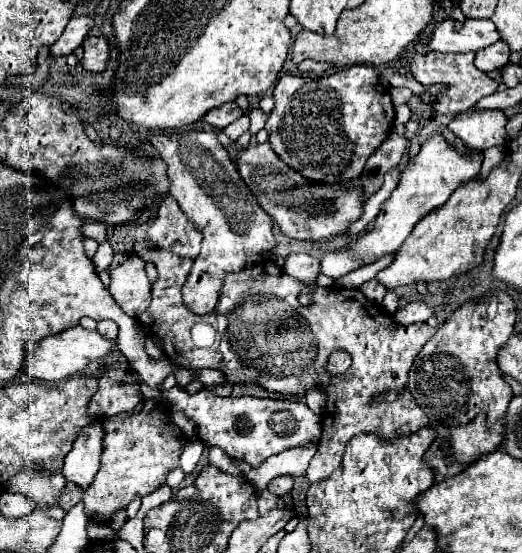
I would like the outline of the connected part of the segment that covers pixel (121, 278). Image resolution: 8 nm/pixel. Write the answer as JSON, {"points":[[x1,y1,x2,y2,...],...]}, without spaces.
{"points":[[130,256,126,262,110,270,108,292,122,308,124,314,138,318,150,306,152,284,144,270,146,262,138,256]]}

